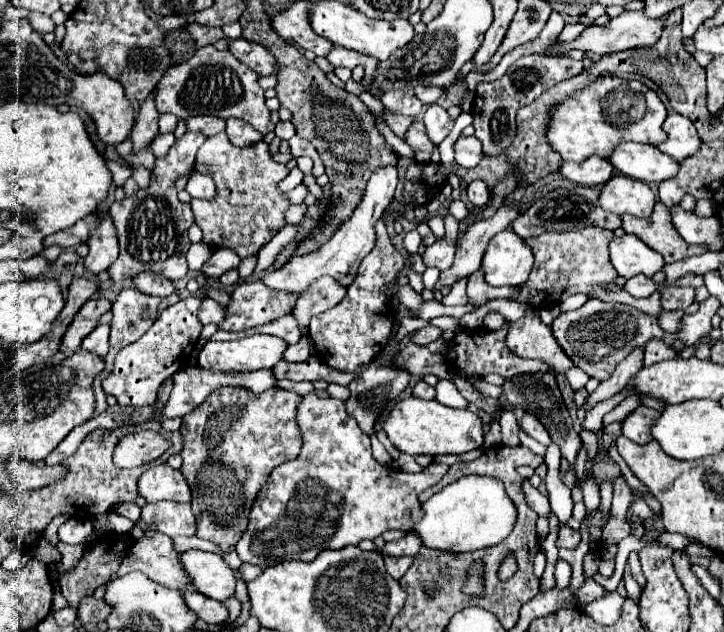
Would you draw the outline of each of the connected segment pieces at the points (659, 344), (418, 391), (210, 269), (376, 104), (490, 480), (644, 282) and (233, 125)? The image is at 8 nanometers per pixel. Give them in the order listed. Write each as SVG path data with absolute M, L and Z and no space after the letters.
M652 339L644 347L644 351L646 351L644 365L652 365L652 363L658 363L662 359L674 359L676 357L676 351L670 345L666 345L664 341L660 341L660 339Z
M418 381L416 385L414 385L414 389L412 389L412 393L416 395L416 397L420 397L420 399L434 399L436 397L436 391L434 391L434 387L430 387L426 381Z
M216 249L216 253L204 263L202 271L210 279L218 279L224 271L240 265L240 257L232 249Z
M363 92L360 95L360 99L362 99L363 103L368 107L368 109L385 122L383 109L384 106L379 98L373 97L369 92Z
M482 475L460 477L442 491L434 493L426 503L422 503L422 511L422 519L414 525L422 545L448 553L466 553L492 547L508 537L516 521L516 507L506 495L504 485L494 477Z
M632 277L632 279L628 279L624 285L622 285L622 289L624 291L628 291L632 297L648 297L648 295L652 295L654 291L658 291L658 287L660 285L656 285L652 279L648 279L648 277Z
M228 119L226 133L228 133L230 143L238 145L238 147L246 147L246 145L252 145L252 143L258 143L264 139L262 133L258 133L252 125L244 123L242 119Z

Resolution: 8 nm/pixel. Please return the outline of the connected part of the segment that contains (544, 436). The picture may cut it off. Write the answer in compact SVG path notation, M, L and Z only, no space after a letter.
M524 413L522 421L520 421L520 427L522 427L530 437L534 437L536 441L540 441L542 445L550 445L550 443L552 443L550 433L546 431L546 427L544 427L532 413Z

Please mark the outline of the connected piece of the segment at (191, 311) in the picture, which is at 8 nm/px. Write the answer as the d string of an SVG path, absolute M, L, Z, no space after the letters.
M190 295L172 307L166 307L158 315L154 325L138 341L124 347L114 359L112 373L106 379L102 379L104 393L112 393L120 405L134 405L134 407L152 405L156 401L158 387L186 365L186 355L190 355L194 345L198 343L202 323L198 321L196 315L202 299Z

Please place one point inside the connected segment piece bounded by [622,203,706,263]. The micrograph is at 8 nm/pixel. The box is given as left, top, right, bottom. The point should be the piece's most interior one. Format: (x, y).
(657, 232)

